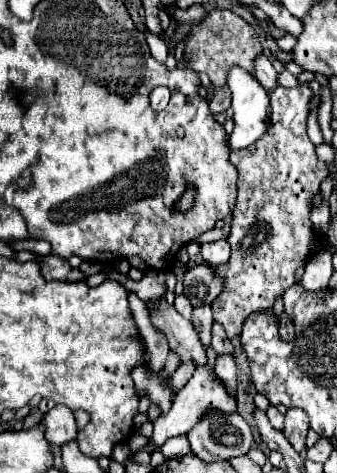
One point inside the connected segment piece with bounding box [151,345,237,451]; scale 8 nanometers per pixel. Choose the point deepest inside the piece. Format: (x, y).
(203, 391)

